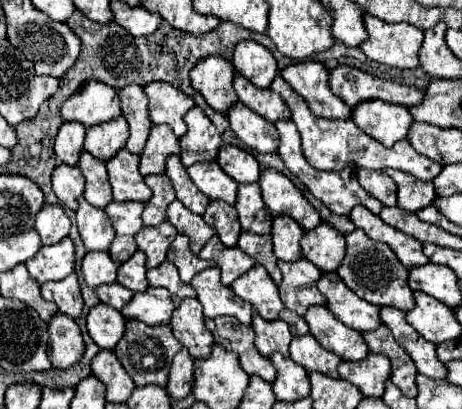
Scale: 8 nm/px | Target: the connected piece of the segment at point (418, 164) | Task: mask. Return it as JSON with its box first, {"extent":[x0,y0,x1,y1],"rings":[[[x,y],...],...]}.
{"extent":[269,76,441,180],"rings":[[[277,76],[269,88],[281,94],[285,104],[289,106],[291,120],[297,124],[297,130],[301,134],[303,154],[307,162],[317,170],[343,170],[353,162],[357,168],[367,168],[367,170],[385,170],[385,168],[403,170],[407,174],[413,174],[419,180],[433,180],[441,172],[441,164],[419,154],[405,138],[403,142],[397,142],[393,148],[385,148],[381,142],[373,140],[369,134],[359,130],[351,120],[329,120],[329,118],[315,116],[309,110],[307,102],[281,76]]]}

